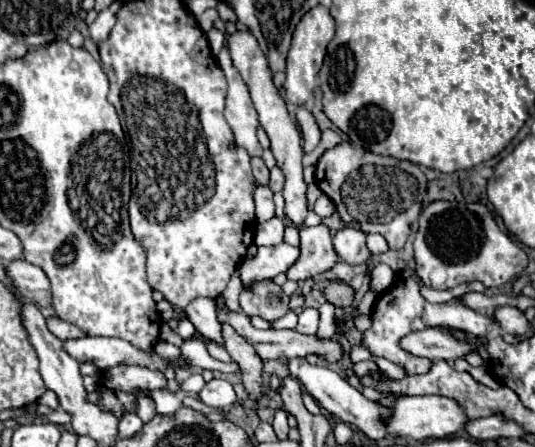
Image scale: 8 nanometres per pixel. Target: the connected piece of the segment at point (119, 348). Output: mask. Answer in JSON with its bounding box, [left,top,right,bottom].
[62,337,164,371]

